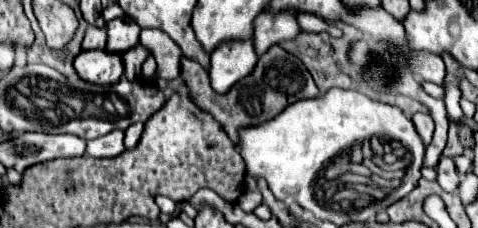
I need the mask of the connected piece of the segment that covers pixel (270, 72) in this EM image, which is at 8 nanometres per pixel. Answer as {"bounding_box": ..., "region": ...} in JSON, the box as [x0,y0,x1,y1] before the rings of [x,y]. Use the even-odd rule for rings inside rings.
{"bounding_box":[181,46,319,146],"region":[[[281,46],[269,48],[257,62],[257,68],[243,80],[239,80],[229,92],[225,94],[215,94],[211,84],[209,84],[209,72],[203,68],[199,62],[181,58],[181,76],[185,84],[189,86],[189,92],[199,104],[199,108],[205,108],[205,112],[213,114],[217,122],[225,128],[227,136],[233,140],[235,146],[239,146],[239,130],[249,128],[249,126],[259,126],[271,118],[275,118],[279,112],[283,112],[289,104],[307,100],[307,98],[317,98],[319,90],[311,78],[311,74],[305,70],[301,60],[297,60],[293,54],[285,52]]]}

